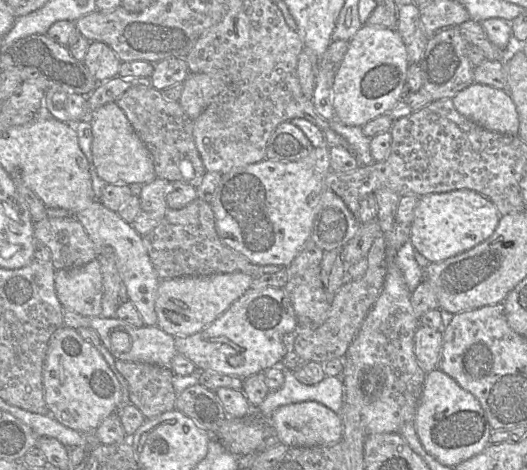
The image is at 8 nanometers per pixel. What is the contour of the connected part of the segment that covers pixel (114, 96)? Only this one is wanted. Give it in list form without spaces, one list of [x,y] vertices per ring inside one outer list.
[[[117,75],[105,82],[101,82],[87,96],[89,114],[102,105],[116,102],[117,99],[128,89],[136,86],[151,87],[150,77],[121,77]]]

